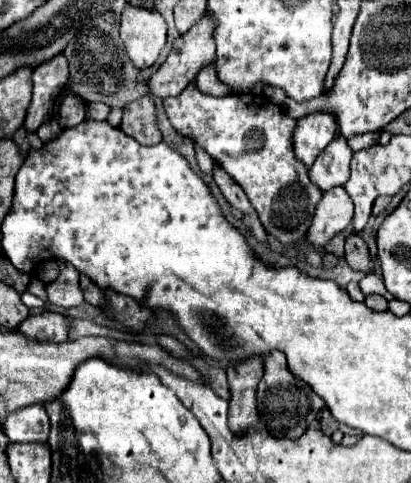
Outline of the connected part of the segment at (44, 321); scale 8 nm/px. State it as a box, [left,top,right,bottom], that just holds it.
[18,310,70,342]

